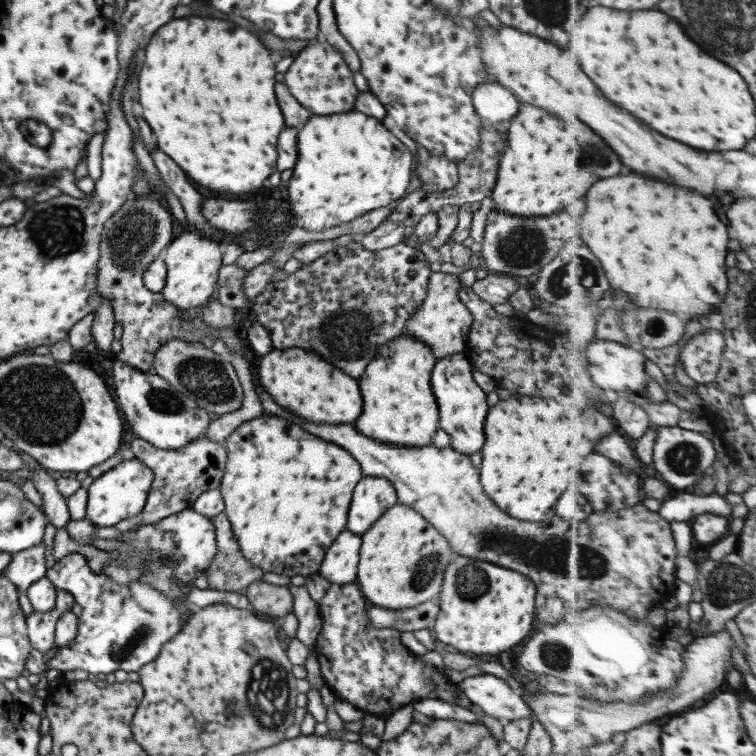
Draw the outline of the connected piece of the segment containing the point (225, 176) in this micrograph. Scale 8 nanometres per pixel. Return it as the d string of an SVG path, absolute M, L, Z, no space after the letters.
M186 16L180 19L169 19L165 24L150 36L144 46L144 59L140 66L137 77L137 108L141 118L149 124L153 130L153 140L157 140L161 152L165 152L179 168L185 170L185 174L195 180L201 186L207 186L207 190L213 192L225 192L225 194L245 194L245 192L255 192L263 180L275 170L275 138L283 130L283 116L277 108L275 94L273 94L273 62L269 58L269 52L259 44L259 40L245 32L243 28L223 22L223 20L213 20L211 16Z

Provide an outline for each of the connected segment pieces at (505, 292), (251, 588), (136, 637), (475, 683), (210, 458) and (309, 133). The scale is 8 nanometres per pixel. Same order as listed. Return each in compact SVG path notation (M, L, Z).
M485 273L485 278L476 280L470 286L475 296L492 306L508 303L509 297L518 289L517 283L509 277Z
M259 580L248 584L243 594L248 600L249 608L257 612L277 617L292 612L292 594L287 587Z
M79 553L63 555L45 571L44 577L56 589L68 592L74 598L74 605L82 608L75 638L68 646L55 647L45 660L47 669L56 669L59 673L85 670L103 677L115 670L137 672L157 656L159 648L185 624L185 618L197 610L187 601L174 604L162 592L134 577L127 584L119 585L102 573L94 575Z
M492 674L469 676L457 684L470 702L485 715L513 721L529 718L530 708L519 693Z
M204 434L172 451L155 448L137 437L128 437L127 448L131 456L152 472L151 488L148 490L144 508L138 515L140 524L152 525L162 518L191 509L192 502L202 492L220 488L226 450L221 443L211 441Z
M355 110L340 112L339 114L310 115L307 122L305 122L305 126L302 126L301 130L297 132L297 162L293 166L293 176L287 182L287 190L289 190L288 200L290 203L289 210L294 214L294 218L291 218L291 221L294 222L294 226L303 228L303 230L321 231L344 222L351 222L357 216L361 216L361 214L365 214L365 212L369 212L370 210L375 210L375 208L379 208L380 206L387 206L389 202L404 194L403 191L407 188L407 184L409 184L409 176L411 176L415 163L415 157L413 157L407 147L389 130L385 129L380 120L372 116Z

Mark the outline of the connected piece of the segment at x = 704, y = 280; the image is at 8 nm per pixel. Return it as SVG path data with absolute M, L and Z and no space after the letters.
M627 174L597 182L587 196L587 212L583 216L583 240L599 256L613 288L631 294L639 306L661 308L685 318L717 312L717 304L729 296L727 254L729 232L715 212L713 202L701 192L693 192L657 178Z

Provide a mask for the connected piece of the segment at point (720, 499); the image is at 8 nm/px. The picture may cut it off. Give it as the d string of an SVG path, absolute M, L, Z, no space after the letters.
M679 491L675 497L664 501L659 509L661 516L669 523L684 522L690 525L701 514L717 514L730 518L734 505L727 502L727 497L714 492L709 496Z

